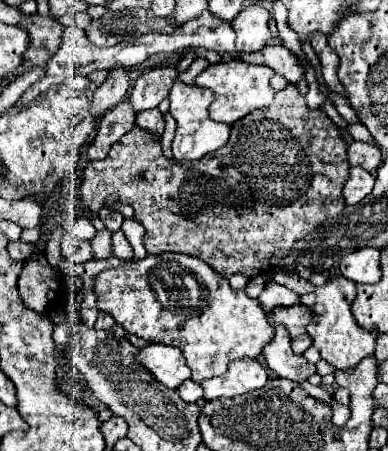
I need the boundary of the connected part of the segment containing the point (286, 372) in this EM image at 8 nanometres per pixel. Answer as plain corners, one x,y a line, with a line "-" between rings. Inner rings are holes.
270,322
270,324
274,326
274,338
272,338
264,348
262,348
262,354
264,354
266,364
268,364
268,366
278,374
278,376
288,378
288,380
292,380
292,382
300,382
300,380
306,380
308,376
312,376
312,374
316,372
316,366
310,364
304,356
298,356
298,354
292,352
288,330
286,330
284,326
276,326
274,322

